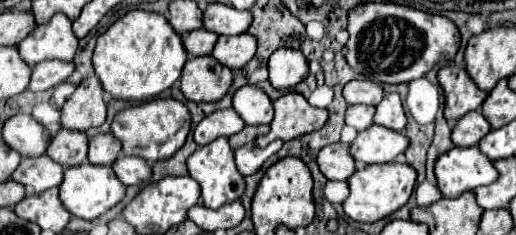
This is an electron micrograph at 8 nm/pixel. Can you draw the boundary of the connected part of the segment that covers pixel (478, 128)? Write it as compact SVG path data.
M471 111L457 121L457 125L451 131L453 133L451 141L459 147L471 147L471 145L477 145L489 131L491 127L481 115L481 111Z

